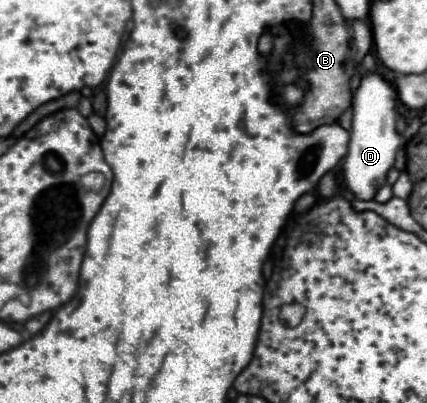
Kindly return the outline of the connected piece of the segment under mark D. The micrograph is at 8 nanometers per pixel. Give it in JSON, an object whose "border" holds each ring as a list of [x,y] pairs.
{"border":[[[365,72],[361,76],[359,88],[353,92],[353,124],[349,150],[343,162],[343,174],[347,188],[359,200],[371,200],[375,192],[385,184],[387,170],[393,166],[397,152],[405,146],[405,140],[395,130],[397,120],[397,92],[391,82],[387,82],[377,72]]]}

